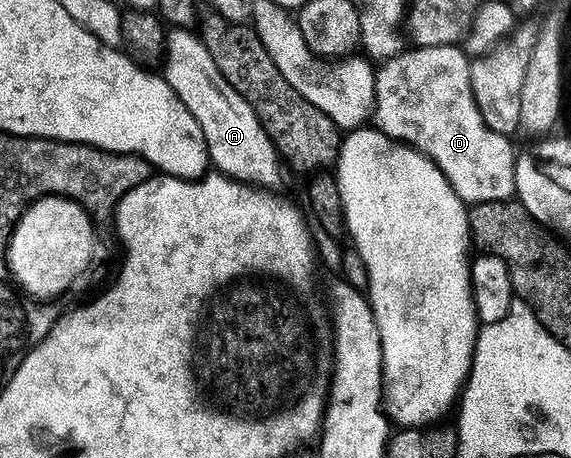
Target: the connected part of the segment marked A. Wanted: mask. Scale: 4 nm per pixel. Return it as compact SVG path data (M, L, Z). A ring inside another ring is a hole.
M173 28L165 40L163 77L179 100L195 116L199 128L203 128L203 140L207 144L210 163L220 173L243 182L246 186L277 188L281 182L283 163L273 141L267 136L261 121L255 116L251 104L215 68L211 52L201 43L192 29ZM193 33L193 34L192 34Z

